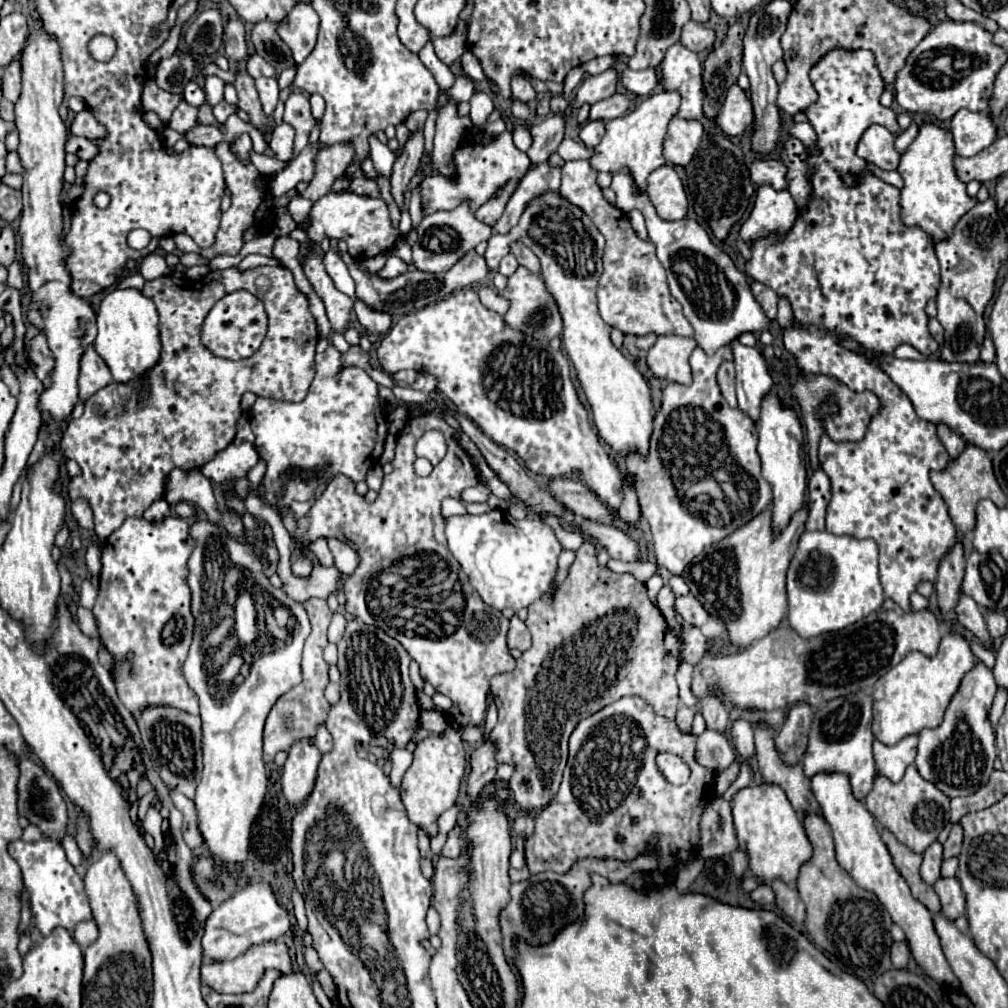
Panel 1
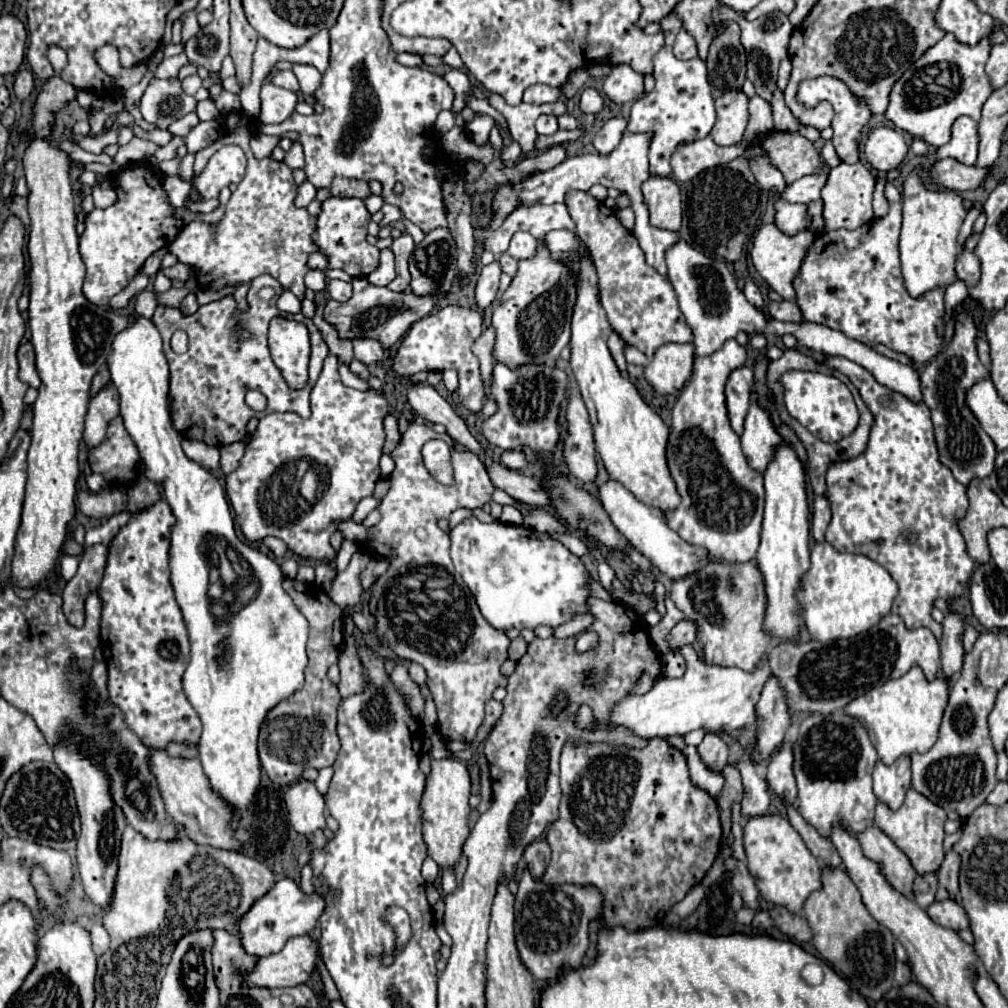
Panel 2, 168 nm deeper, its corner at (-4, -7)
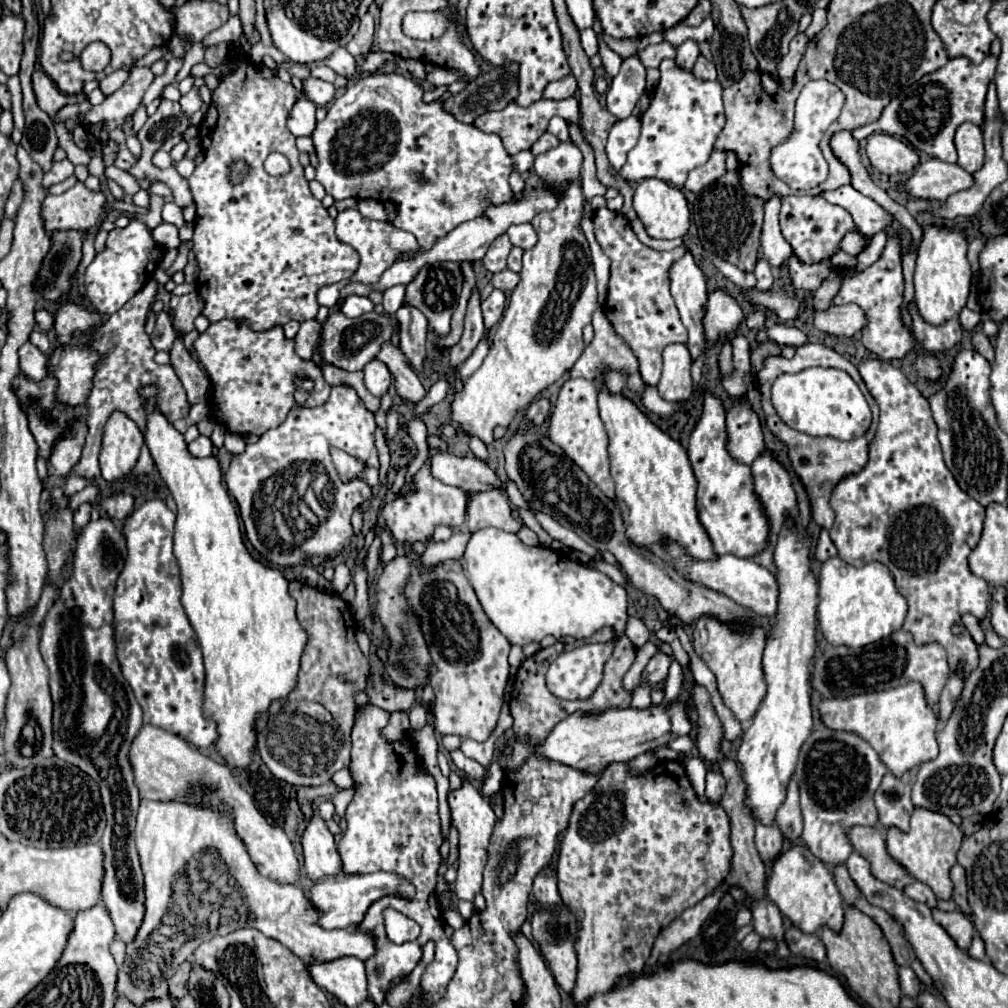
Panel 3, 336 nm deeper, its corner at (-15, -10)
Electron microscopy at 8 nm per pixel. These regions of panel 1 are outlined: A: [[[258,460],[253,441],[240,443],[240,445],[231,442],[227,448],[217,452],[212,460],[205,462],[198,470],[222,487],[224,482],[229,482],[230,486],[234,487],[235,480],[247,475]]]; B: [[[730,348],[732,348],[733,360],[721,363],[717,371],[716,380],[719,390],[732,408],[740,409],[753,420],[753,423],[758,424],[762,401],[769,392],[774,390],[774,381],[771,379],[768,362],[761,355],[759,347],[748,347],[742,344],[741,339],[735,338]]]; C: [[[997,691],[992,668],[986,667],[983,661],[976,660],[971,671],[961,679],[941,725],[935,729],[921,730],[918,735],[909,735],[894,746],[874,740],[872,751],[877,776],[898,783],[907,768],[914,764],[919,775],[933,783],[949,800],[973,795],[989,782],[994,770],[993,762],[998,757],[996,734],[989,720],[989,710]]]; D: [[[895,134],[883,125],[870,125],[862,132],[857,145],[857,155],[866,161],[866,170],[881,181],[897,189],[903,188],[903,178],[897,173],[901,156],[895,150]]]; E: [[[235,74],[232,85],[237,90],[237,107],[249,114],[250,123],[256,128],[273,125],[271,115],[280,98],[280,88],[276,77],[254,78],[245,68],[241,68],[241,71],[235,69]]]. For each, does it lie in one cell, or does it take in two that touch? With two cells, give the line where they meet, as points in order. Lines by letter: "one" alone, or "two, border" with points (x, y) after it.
A: one
B: two, border (732, 361), (735, 370), (735, 397), (738, 407)
C: two, border (917, 735), (916, 749), (914, 763)
D: two, border (866, 162), (881, 168), (896, 170)
E: two, border (256, 78), (254, 82), (262, 111), (270, 119)

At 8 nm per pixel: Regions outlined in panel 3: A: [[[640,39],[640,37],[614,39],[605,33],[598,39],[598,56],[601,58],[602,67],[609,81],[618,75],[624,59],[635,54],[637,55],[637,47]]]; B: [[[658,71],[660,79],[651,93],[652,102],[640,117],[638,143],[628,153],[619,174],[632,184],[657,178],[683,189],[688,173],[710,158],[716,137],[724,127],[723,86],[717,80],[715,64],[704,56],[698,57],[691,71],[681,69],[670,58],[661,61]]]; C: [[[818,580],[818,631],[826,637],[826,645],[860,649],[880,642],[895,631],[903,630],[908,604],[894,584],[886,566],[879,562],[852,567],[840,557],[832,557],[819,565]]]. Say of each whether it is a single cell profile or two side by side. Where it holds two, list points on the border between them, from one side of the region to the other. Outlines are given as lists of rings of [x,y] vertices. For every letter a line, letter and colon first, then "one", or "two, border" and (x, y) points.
A: two, border (600, 38), (611, 50), (623, 59)
B: two, border (690, 71), (702, 80), (716, 80)
C: one

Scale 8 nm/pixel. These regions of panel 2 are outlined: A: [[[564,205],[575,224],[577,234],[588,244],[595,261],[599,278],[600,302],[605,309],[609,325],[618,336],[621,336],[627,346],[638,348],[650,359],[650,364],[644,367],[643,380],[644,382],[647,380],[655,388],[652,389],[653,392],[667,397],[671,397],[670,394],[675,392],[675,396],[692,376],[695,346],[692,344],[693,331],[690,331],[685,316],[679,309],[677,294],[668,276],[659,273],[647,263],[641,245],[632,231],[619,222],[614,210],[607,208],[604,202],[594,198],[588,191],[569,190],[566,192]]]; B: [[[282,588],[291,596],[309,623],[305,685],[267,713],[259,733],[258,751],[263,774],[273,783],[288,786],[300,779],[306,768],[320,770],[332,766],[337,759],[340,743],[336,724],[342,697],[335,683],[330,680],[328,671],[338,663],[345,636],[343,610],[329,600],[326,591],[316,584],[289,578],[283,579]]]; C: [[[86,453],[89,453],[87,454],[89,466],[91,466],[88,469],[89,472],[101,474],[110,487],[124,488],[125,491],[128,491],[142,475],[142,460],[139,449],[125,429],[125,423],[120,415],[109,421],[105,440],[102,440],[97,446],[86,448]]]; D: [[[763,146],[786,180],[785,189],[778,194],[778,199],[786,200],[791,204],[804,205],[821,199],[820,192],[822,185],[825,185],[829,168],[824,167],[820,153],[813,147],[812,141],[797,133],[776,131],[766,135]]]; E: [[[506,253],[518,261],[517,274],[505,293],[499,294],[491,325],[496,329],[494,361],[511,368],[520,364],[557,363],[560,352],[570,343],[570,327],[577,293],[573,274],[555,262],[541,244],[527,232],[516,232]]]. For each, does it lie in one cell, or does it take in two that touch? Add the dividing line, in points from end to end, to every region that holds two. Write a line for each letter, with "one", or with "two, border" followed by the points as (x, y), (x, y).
A: two, border (691, 343), (664, 343), (654, 352), (651, 359)
B: one
C: one
D: two, border (823, 167), (814, 173), (802, 175), (786, 184)
E: two, border (540, 243), (537, 246), (536, 253), (531, 258), (518, 261)

